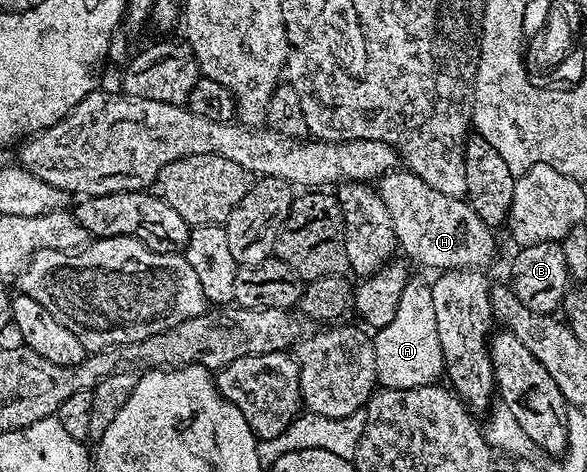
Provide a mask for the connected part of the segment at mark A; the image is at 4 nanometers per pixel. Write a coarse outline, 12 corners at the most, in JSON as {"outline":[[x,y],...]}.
{"outline":[[409,275],[372,334],[377,385],[442,380],[430,278]]}

